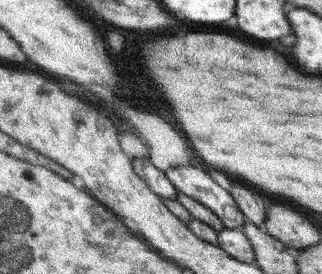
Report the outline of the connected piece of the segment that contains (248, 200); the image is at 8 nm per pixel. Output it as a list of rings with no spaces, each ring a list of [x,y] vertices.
[[[211,169],[208,174],[219,185],[223,185],[227,189],[227,192],[236,201],[241,213],[246,217],[246,222],[251,222],[257,225],[257,227],[264,228],[269,204],[267,200],[261,198],[257,193],[253,193],[251,189],[235,183],[231,179],[227,179],[223,173],[219,173],[215,169]]]

